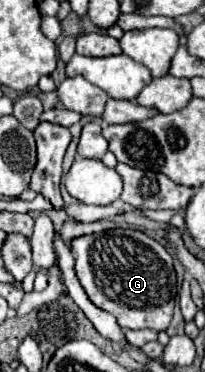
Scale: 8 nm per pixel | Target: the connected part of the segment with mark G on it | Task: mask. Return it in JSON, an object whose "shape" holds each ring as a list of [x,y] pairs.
{"shape":[[[107,230],[75,238],[71,250],[77,262],[77,278],[97,308],[113,314],[121,328],[167,330],[173,316],[177,282],[173,258],[163,244],[137,230]]]}

